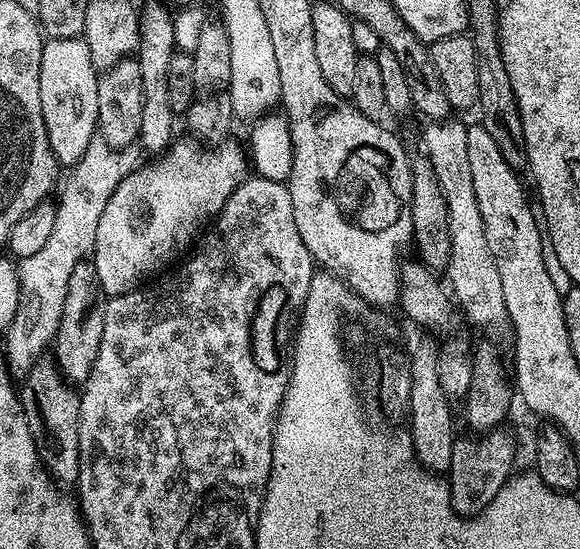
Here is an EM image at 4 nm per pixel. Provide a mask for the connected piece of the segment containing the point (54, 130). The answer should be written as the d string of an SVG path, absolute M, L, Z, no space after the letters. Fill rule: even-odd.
M46 49L41 58L39 73L39 102L43 104L43 125L47 125L47 141L55 153L58 164L68 169L87 153L87 145L98 134L97 75L86 60L75 65L73 76L69 75L69 55L65 51Z

